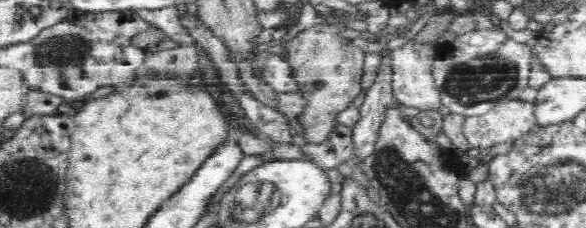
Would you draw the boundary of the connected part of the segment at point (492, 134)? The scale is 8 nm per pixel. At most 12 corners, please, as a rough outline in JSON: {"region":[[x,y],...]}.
{"region":[[500,100],[462,131],[484,153],[538,125],[535,104]]}

